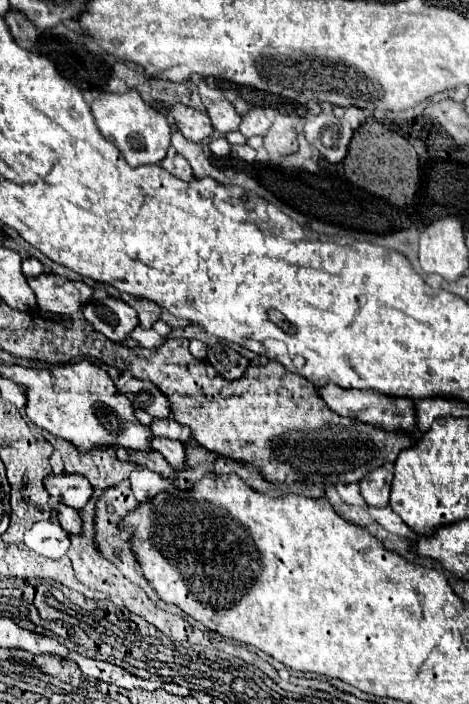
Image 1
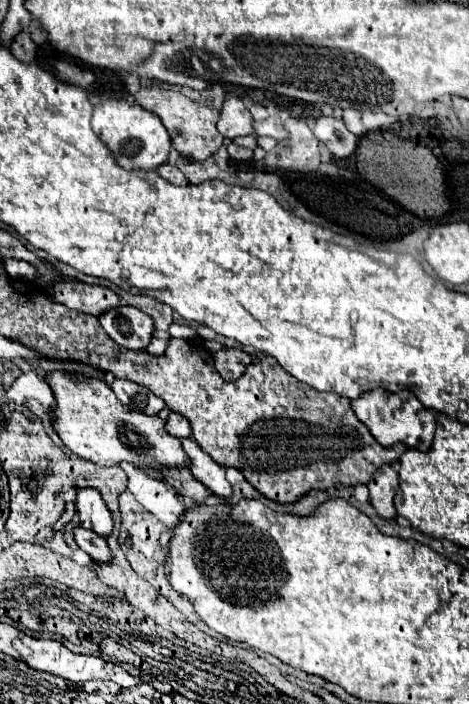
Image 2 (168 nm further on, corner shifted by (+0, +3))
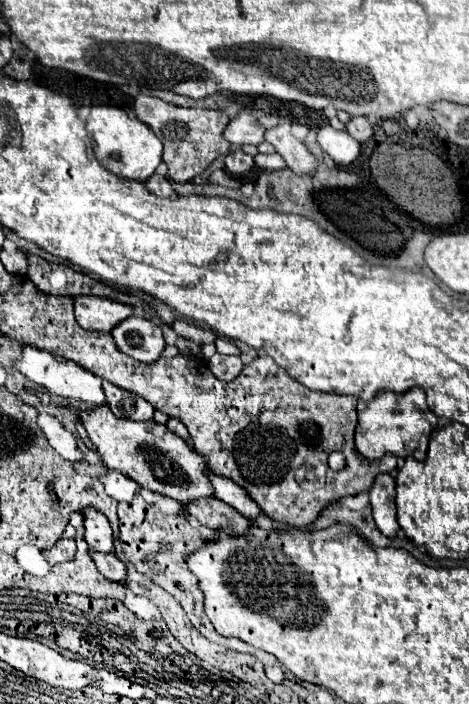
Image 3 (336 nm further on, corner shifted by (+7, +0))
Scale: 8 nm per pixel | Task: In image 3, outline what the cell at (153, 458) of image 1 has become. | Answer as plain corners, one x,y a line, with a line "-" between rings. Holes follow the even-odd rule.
204,498
196,500
196,504
186,504
186,512
190,512
194,518
200,520
202,526
212,530
222,530
228,536
246,536
248,530
254,526
252,520
242,518
238,510
224,504
218,498

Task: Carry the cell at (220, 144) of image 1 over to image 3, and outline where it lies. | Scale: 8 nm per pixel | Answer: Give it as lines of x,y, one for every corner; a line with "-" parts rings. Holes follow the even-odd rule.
232,150
226,156
226,170
234,176
242,176
254,168
254,158
244,154
242,150

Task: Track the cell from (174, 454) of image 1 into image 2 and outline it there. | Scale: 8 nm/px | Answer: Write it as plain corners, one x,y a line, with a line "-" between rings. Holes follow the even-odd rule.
181,439
181,447
189,457
191,465
187,469
193,473
193,477
197,477
207,489
211,489
211,493
219,497
229,497
231,485
225,479
225,469
219,463
211,461
211,457
193,439

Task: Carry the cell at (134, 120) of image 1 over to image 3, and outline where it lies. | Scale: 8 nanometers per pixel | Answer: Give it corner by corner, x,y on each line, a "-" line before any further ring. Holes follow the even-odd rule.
92,106
86,130
92,138
92,148
98,162
122,178
146,182
162,162
162,142
156,134
144,122
130,118
130,114
116,106

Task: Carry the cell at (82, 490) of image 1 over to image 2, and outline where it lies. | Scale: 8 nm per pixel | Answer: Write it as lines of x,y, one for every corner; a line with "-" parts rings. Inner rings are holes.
93,487
77,489
75,507
77,507
77,515
79,515
83,527
93,529
95,533
99,533
103,537
107,537
111,533
113,519
97,489
93,489

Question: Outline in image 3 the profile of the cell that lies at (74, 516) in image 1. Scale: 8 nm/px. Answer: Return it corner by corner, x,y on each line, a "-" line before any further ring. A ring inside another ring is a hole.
92,552
92,560
96,562
100,574
104,574
108,580
112,582
124,582
126,580
126,564
122,560
118,560
114,554
100,554
100,552

